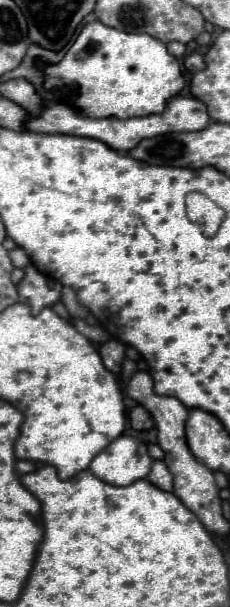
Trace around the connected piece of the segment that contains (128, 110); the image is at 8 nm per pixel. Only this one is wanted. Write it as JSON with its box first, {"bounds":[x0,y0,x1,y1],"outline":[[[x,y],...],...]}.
{"bounds":[44,22,184,118],"outline":[[[92,22],[92,24],[86,24],[82,28],[82,32],[78,34],[76,42],[70,46],[68,54],[64,56],[64,60],[60,64],[54,64],[54,66],[44,66],[44,72],[46,72],[46,88],[64,88],[66,94],[68,90],[76,90],[76,86],[80,86],[80,106],[84,106],[84,110],[88,110],[88,114],[96,114],[96,118],[108,118],[108,114],[116,114],[116,118],[134,118],[134,116],[144,116],[144,114],[160,114],[160,110],[164,110],[164,98],[172,98],[172,94],[178,94],[182,88],[184,88],[184,76],[180,72],[180,62],[166,50],[166,44],[148,36],[148,34],[128,34],[128,32],[122,32],[122,30],[116,30],[116,28],[110,28],[110,26],[104,26],[102,22]]]}

